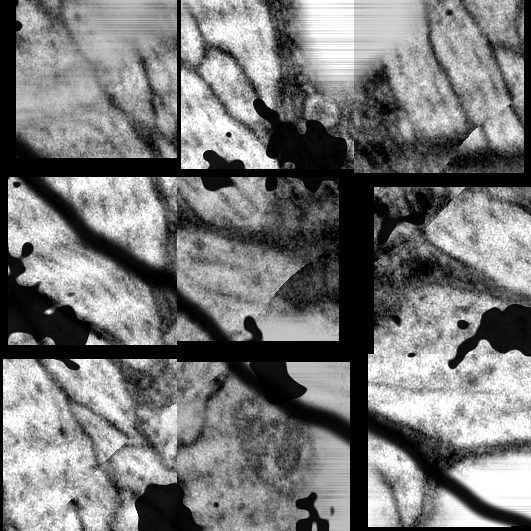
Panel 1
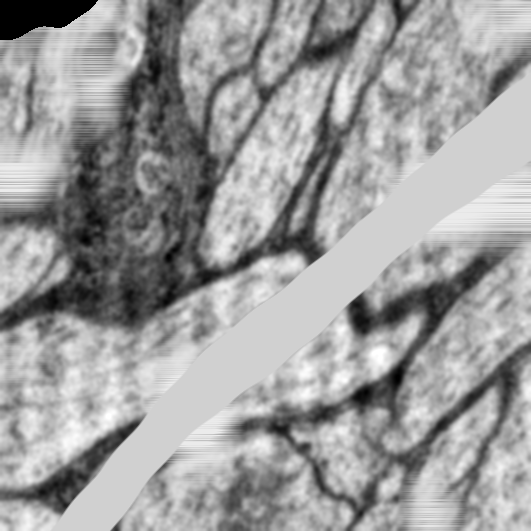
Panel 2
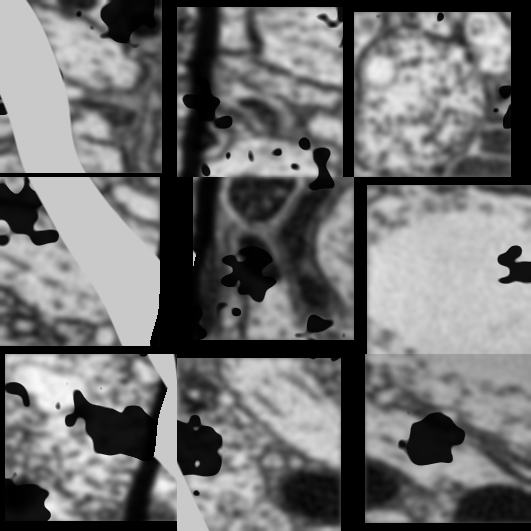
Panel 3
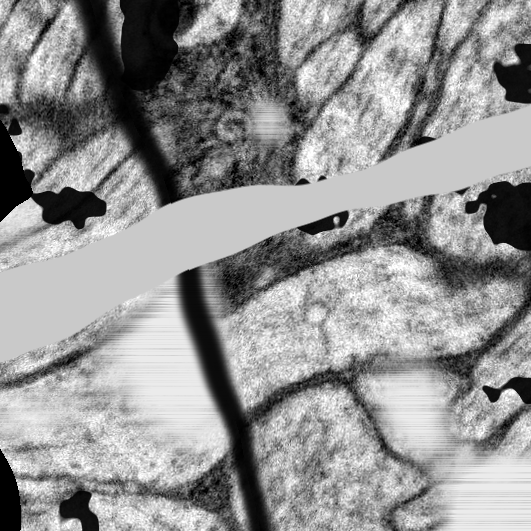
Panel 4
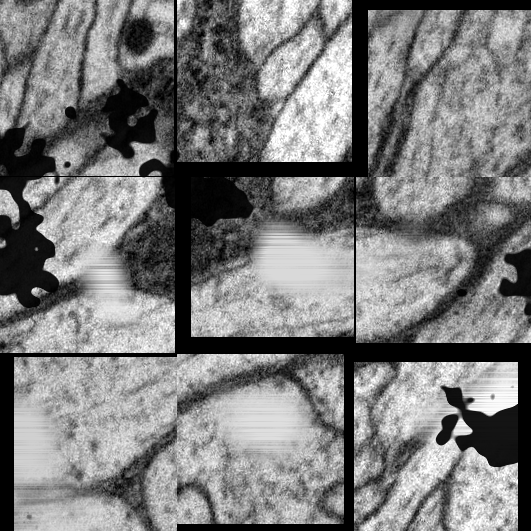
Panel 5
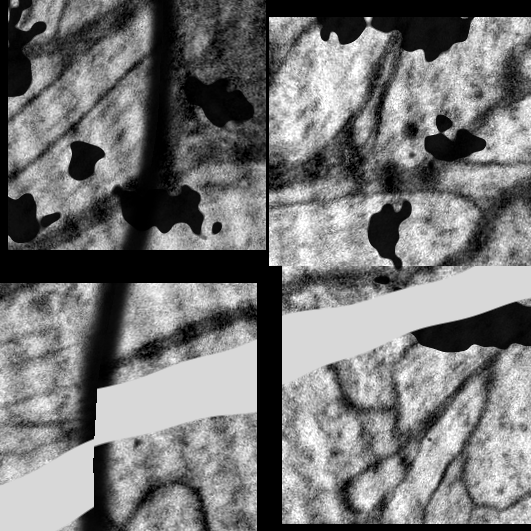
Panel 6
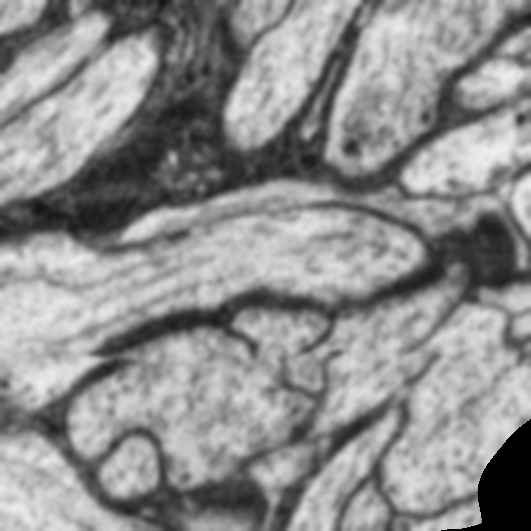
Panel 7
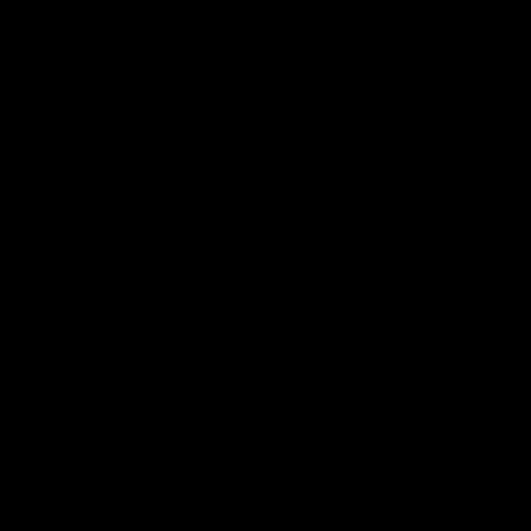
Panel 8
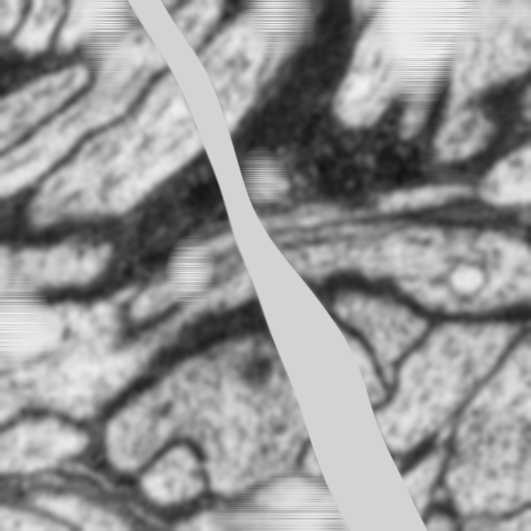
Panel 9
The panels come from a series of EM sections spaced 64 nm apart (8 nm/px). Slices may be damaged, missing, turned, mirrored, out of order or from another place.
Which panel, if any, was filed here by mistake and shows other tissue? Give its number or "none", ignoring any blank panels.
3

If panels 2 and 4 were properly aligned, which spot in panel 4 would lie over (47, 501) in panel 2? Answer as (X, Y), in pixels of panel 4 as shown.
(190, 503)

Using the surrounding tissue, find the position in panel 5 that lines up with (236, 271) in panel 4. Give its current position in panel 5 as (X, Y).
(201, 243)

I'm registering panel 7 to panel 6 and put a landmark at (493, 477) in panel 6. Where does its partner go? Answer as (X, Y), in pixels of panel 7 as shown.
(417, 489)

